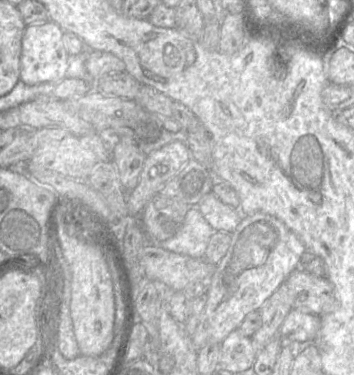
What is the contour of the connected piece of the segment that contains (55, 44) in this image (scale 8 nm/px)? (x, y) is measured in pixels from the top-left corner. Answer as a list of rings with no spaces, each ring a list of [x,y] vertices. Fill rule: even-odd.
[[[55,22],[27,25],[22,37],[20,57],[20,80],[28,85],[57,82],[67,76],[69,54],[63,43],[64,31]]]

